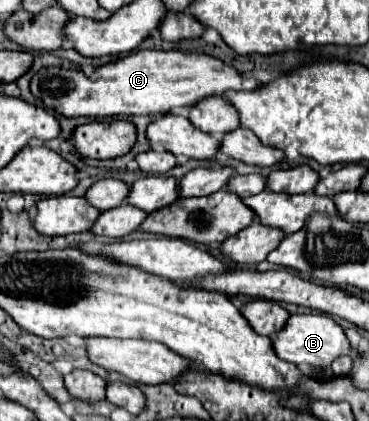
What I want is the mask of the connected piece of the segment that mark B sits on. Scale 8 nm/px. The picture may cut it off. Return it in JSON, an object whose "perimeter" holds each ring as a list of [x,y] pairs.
{"perimeter":[[[292,315],[286,327],[276,333],[272,343],[278,357],[298,365],[302,371],[308,371],[310,367],[330,367],[336,357],[352,353],[352,345],[344,329],[328,315]]]}

